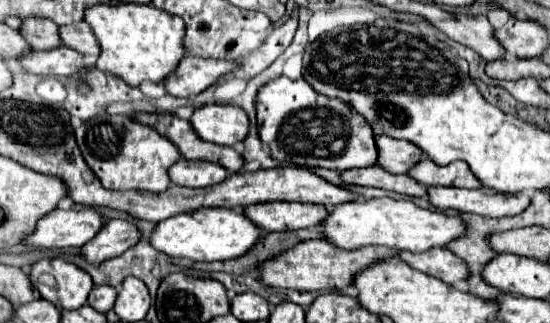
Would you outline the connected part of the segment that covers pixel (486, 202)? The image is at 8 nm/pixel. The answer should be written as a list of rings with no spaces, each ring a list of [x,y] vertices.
[[[428,186],[426,188],[430,204],[446,210],[458,210],[458,212],[472,212],[472,214],[480,214],[480,216],[514,216],[520,214],[528,204],[530,204],[530,194],[528,192],[514,192],[514,194],[506,194],[506,192],[492,192],[492,188],[478,188],[478,190],[464,190],[464,188],[454,188],[454,186]]]

